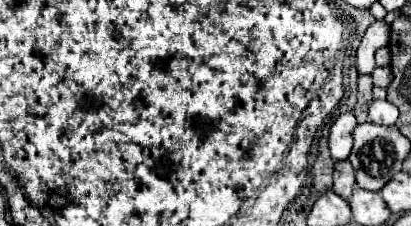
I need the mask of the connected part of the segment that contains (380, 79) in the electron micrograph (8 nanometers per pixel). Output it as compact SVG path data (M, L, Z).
M390 66L374 68L374 72L372 72L372 80L374 80L374 86L388 88L390 82L392 82L392 70L390 70Z

